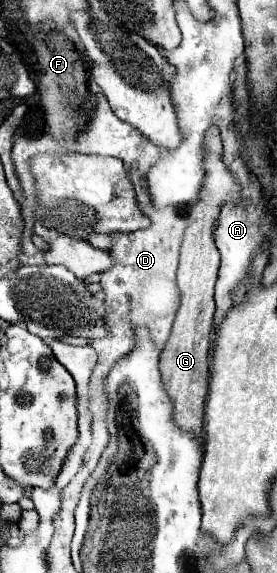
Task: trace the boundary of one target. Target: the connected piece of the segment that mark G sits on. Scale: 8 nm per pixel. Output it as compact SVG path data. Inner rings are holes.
M213 127L207 133L207 147L209 157L205 161L207 179L201 191L199 201L191 209L191 223L185 231L185 239L181 245L181 261L177 271L177 283L181 291L181 307L175 315L175 323L171 335L161 353L161 375L169 397L175 403L175 421L181 429L195 431L197 437L203 437L203 407L207 395L207 379L209 379L209 343L211 343L211 327L213 327L213 285L217 281L219 269L219 251L213 241L213 221L219 215L219 207L225 201L239 199L239 185L227 173L225 165L221 163L221 137L219 131Z

